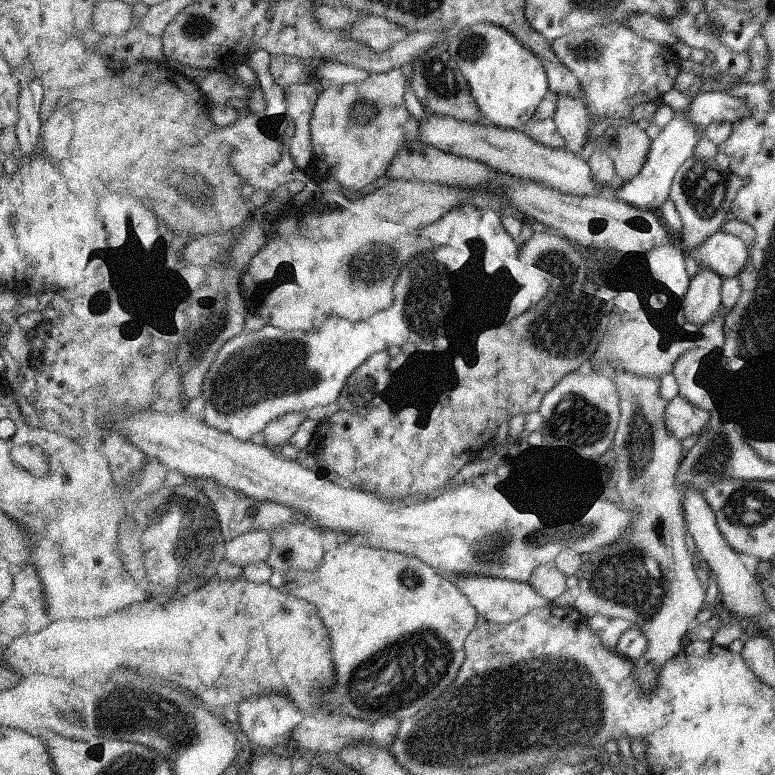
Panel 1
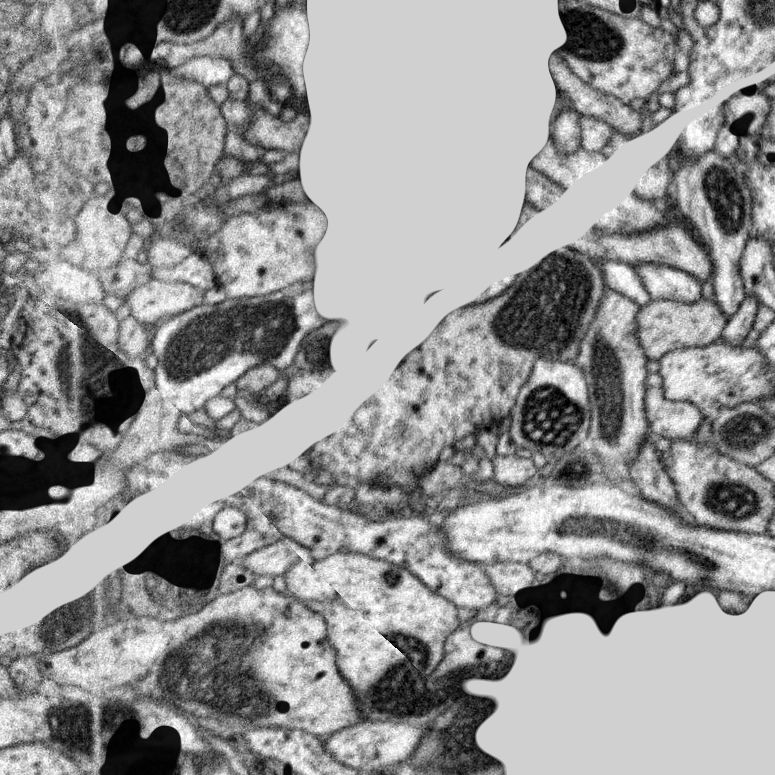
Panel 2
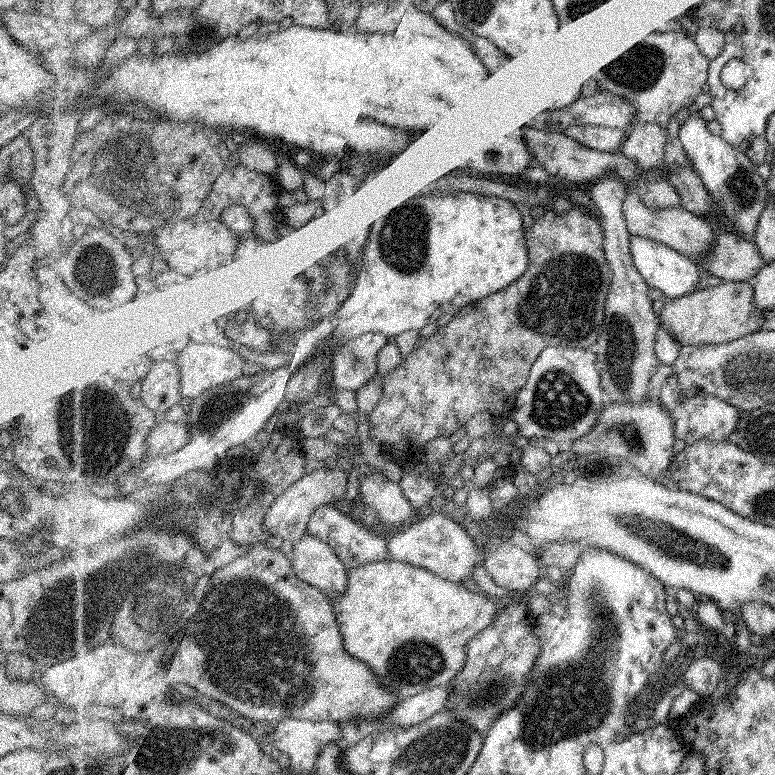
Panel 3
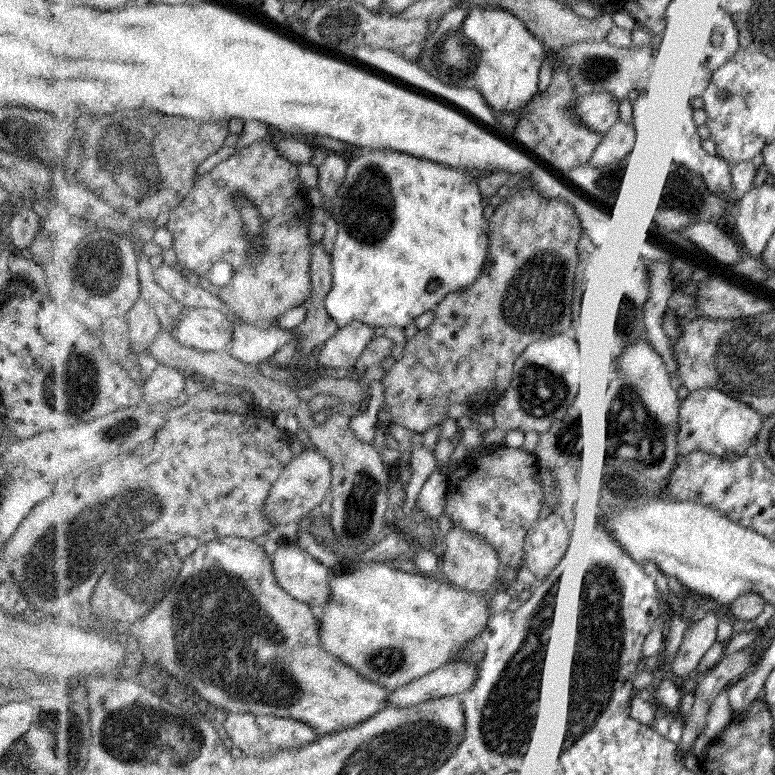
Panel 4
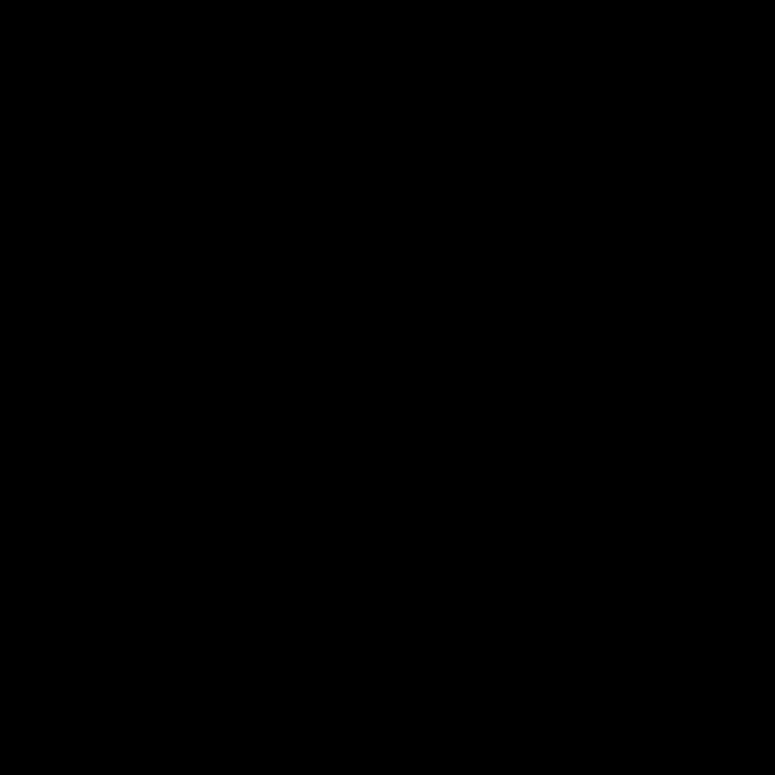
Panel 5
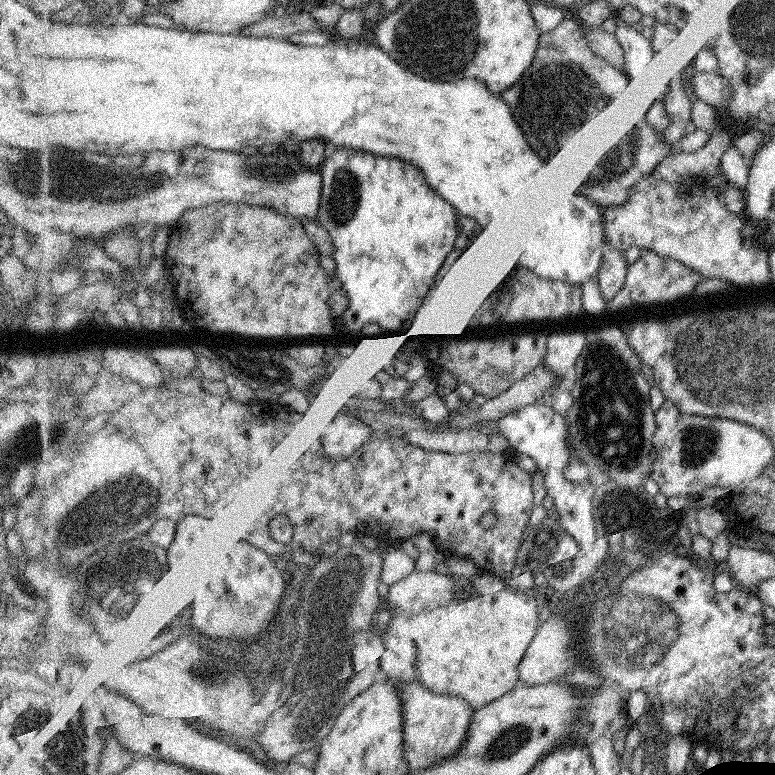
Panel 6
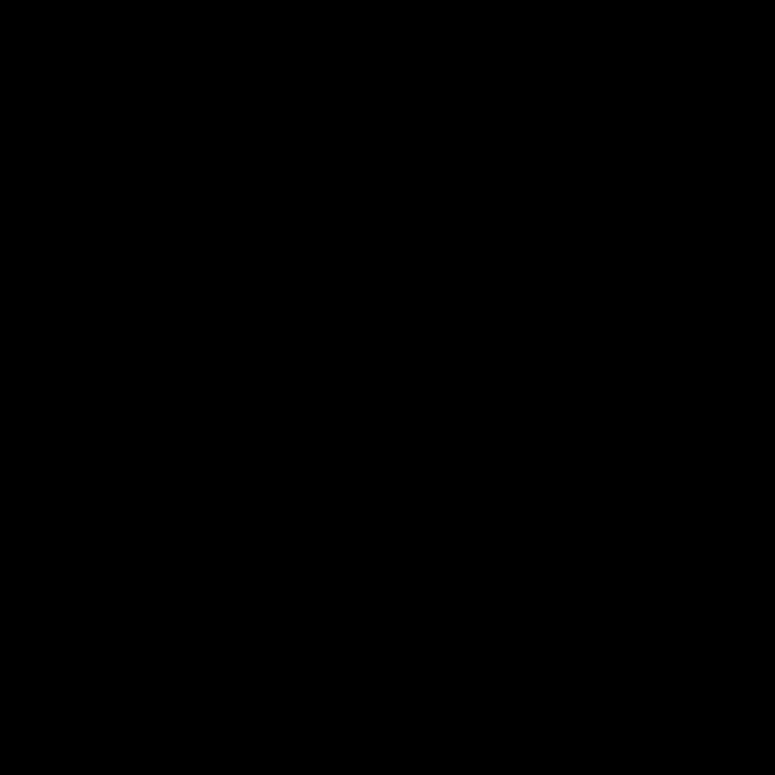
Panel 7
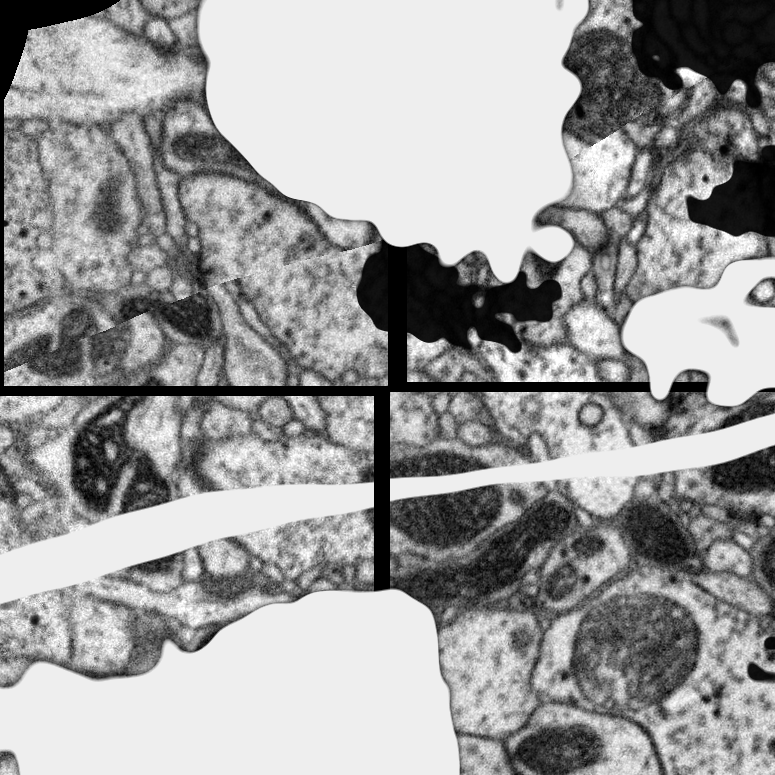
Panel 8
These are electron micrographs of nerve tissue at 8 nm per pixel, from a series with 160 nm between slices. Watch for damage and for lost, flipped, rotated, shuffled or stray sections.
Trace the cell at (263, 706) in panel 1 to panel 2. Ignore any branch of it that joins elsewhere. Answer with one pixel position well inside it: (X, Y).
(307, 755)

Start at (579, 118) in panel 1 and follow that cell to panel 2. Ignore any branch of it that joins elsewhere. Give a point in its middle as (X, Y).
(567, 135)

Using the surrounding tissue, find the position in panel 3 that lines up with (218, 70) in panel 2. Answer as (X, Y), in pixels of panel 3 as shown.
(225, 99)

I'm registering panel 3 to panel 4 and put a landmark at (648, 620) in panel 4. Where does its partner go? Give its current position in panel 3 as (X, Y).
(654, 620)

